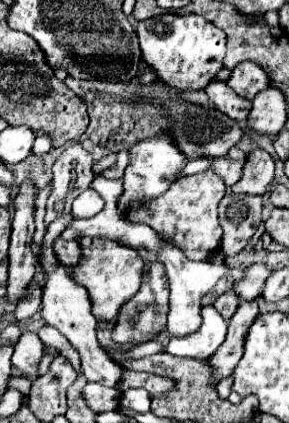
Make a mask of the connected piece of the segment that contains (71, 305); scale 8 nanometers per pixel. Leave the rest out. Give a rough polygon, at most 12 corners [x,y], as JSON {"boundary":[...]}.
{"boundary":[[71,214],[45,234],[41,314],[81,356],[87,382],[119,386],[123,370],[99,346],[87,290],[57,266],[51,242]]}

